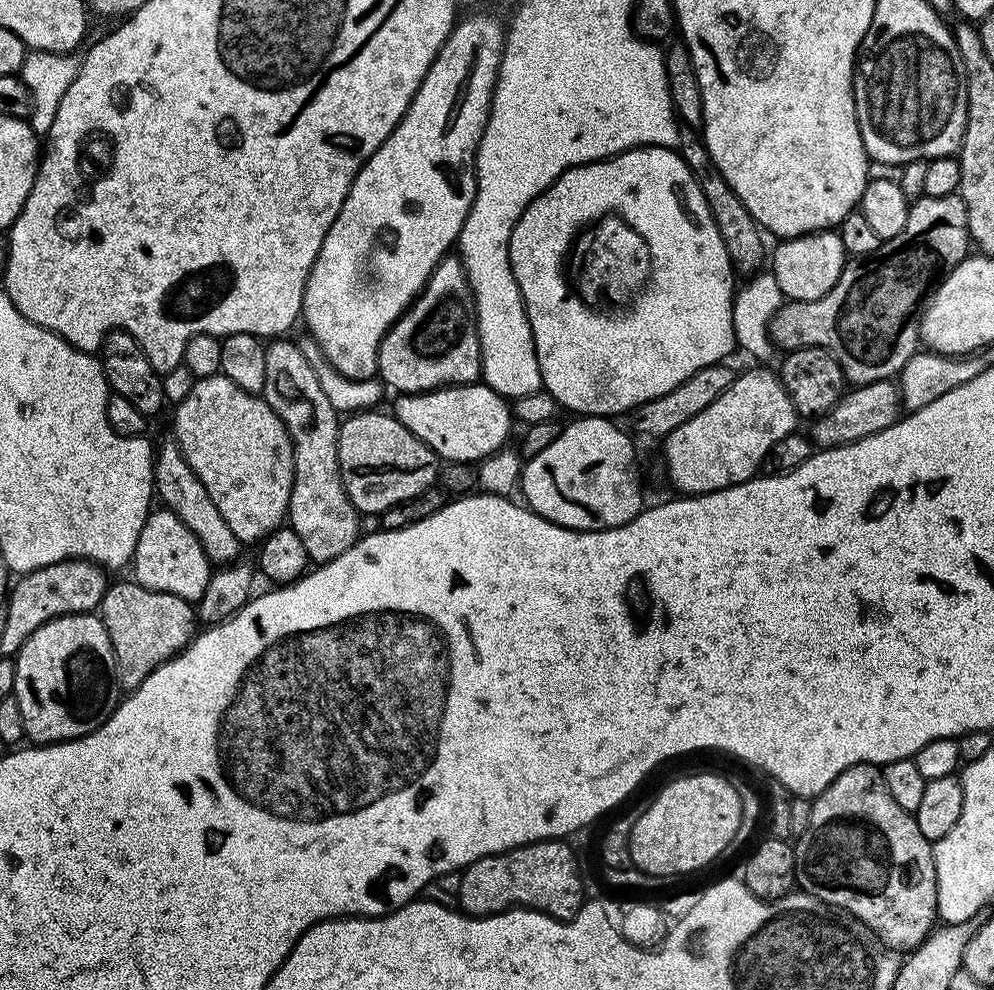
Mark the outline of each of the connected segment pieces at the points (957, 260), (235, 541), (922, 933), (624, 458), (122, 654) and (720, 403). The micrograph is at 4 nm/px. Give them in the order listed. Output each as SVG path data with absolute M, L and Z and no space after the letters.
M959 194L942 198L923 195L911 201L902 234L894 234L894 238L883 241L874 254L849 259L838 282L834 282L826 295L817 300L784 302L773 315L771 341L773 345L784 347L784 350L810 346L825 348L834 354L834 358L838 358L845 381L852 386L892 380L921 347L920 319L926 297L964 261L969 252L968 211L963 198Z
M168 438L161 448L159 445L155 449L152 461L152 483L155 495L160 500L159 503L174 514L178 514L178 518L182 518L182 522L186 522L186 526L194 530L198 542L202 542L202 550L206 558L213 565L227 566L241 559L242 545L239 538L234 534L234 530L230 530L230 526L226 526L226 518L222 518L218 506L214 506L214 498L210 498L206 486L202 486L202 478L198 478L198 474L190 470L190 462L186 462L175 439Z
M855 764L842 770L842 774L812 800L806 834L798 837L794 847L799 891L818 898L829 908L839 908L856 917L878 937L879 943L893 950L911 950L937 927L938 886L933 841L918 830L915 815L894 802L890 790L886 790L883 771L877 765Z
M580 416L573 420L576 420L573 424L568 422L563 425L558 438L550 446L523 465L519 487L522 490L524 488L523 499L527 507L558 526L579 532L601 532L630 522L646 504L640 493L640 476L636 473L633 437L627 431L624 433L616 422L606 416Z
M131 579L128 580L122 581L121 584L112 582L107 585L104 597L100 600L98 615L106 626L106 634L110 634L120 687L124 690L135 690L155 668L180 655L192 643L198 632L198 612L189 601L174 594L150 590Z
M754 366L749 372L740 372L736 381L726 389L702 414L694 414L690 422L682 422L678 430L663 437L664 468L668 471L668 480L677 488L677 493L690 496L704 496L707 492L717 492L735 484L752 479L761 471L764 459L770 454L770 446L774 442L786 438L786 434L797 431L798 417L794 410L794 402L790 402L790 394L782 386L779 375L775 371L767 372L767 367Z

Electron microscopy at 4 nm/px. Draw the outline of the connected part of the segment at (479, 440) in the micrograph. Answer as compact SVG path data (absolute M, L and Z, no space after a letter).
M450 384L447 388L435 388L433 392L404 394L397 400L400 401L394 409L396 419L402 422L402 426L406 426L406 430L410 430L410 434L414 434L414 438L426 442L426 446L430 446L430 450L434 450L441 461L481 462L509 443L508 435L514 425L513 409L509 401L496 393L489 384Z

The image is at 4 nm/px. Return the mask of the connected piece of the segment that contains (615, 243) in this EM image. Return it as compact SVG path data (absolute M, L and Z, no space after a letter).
M604 208L604 212L580 220L568 232L568 244L560 252L560 280L564 280L564 292L580 308L588 308L592 316L600 316L600 320L632 320L640 312L640 300L648 300L648 292L656 284L656 256L652 256L648 236L620 208Z

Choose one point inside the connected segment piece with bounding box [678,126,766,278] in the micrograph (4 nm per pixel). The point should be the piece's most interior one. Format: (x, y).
(741, 234)

